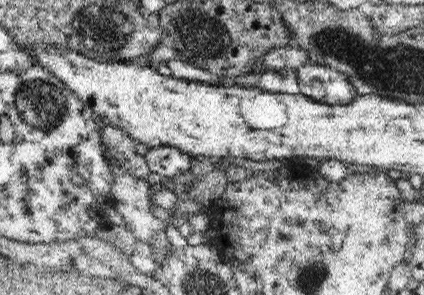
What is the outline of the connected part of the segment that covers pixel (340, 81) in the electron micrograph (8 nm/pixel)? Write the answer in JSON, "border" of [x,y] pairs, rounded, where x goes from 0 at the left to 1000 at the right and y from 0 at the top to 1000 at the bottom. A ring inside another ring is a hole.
{"border":[[[717,220],[700,237],[712,315],[771,356],[818,356],[842,319],[823,264],[759,220]]]}

